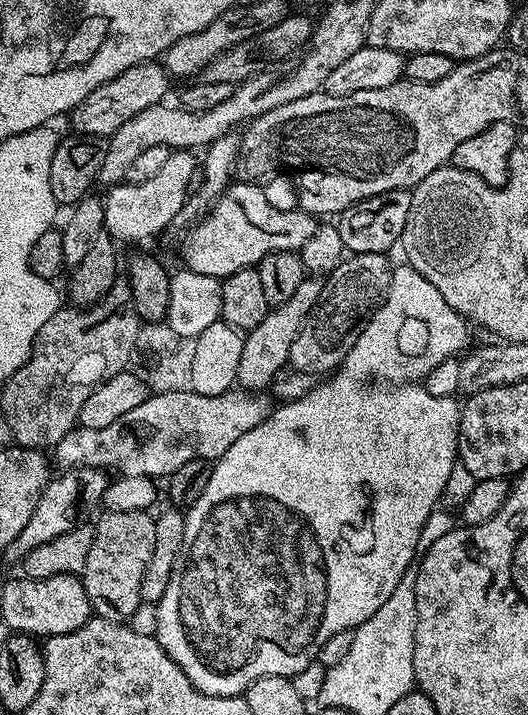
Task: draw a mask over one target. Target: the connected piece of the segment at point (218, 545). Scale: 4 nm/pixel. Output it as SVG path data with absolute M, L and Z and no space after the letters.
M407 262L397 263L392 269L392 285L388 296L380 303L380 309L368 319L362 334L358 334L358 342L354 342L350 354L346 354L340 367L327 378L321 379L321 384L310 389L305 396L281 408L280 405L273 407L261 424L242 434L242 438L238 438L238 442L234 442L234 446L230 446L230 450L226 450L226 454L219 456L212 464L206 490L202 490L198 502L187 509L184 518L186 534L182 534L182 550L178 554L178 562L174 562L166 594L162 594L154 606L156 641L162 650L166 650L166 654L170 654L170 658L174 658L174 662L178 662L178 666L184 668L186 678L190 678L197 690L211 696L239 696L263 676L294 677L319 657L322 646L326 646L334 634L359 628L400 585L402 574L406 574L406 570L413 567L417 559L416 547L422 526L426 526L426 518L437 511L446 490L446 478L450 478L450 470L454 470L458 462L456 443L461 409L453 397L430 394L423 383L411 384L408 376L423 377L426 372L424 360L439 362L459 357L469 347L468 328L469 321L448 305L446 298L438 294L436 287L426 277L418 274Z

